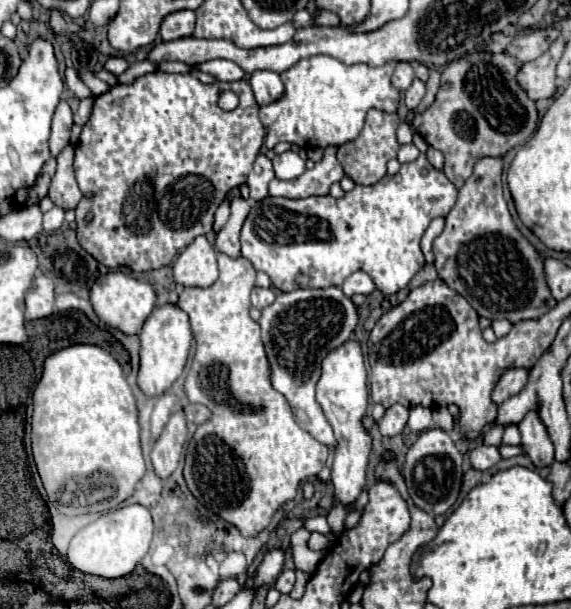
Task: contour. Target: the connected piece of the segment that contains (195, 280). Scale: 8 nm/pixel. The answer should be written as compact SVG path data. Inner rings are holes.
M198 236L174 262L174 280L184 288L210 288L218 278L216 254L204 236Z

